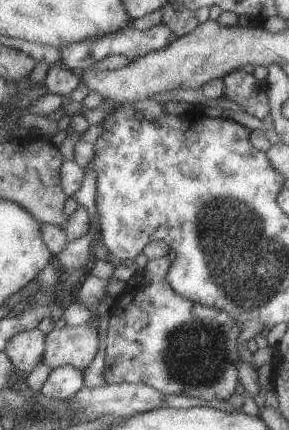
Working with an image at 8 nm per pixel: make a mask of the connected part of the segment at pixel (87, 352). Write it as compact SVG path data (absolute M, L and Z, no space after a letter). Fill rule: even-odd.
M98 316L81 326L65 325L46 335L46 352L42 363L49 367L76 366L84 371L99 352Z

